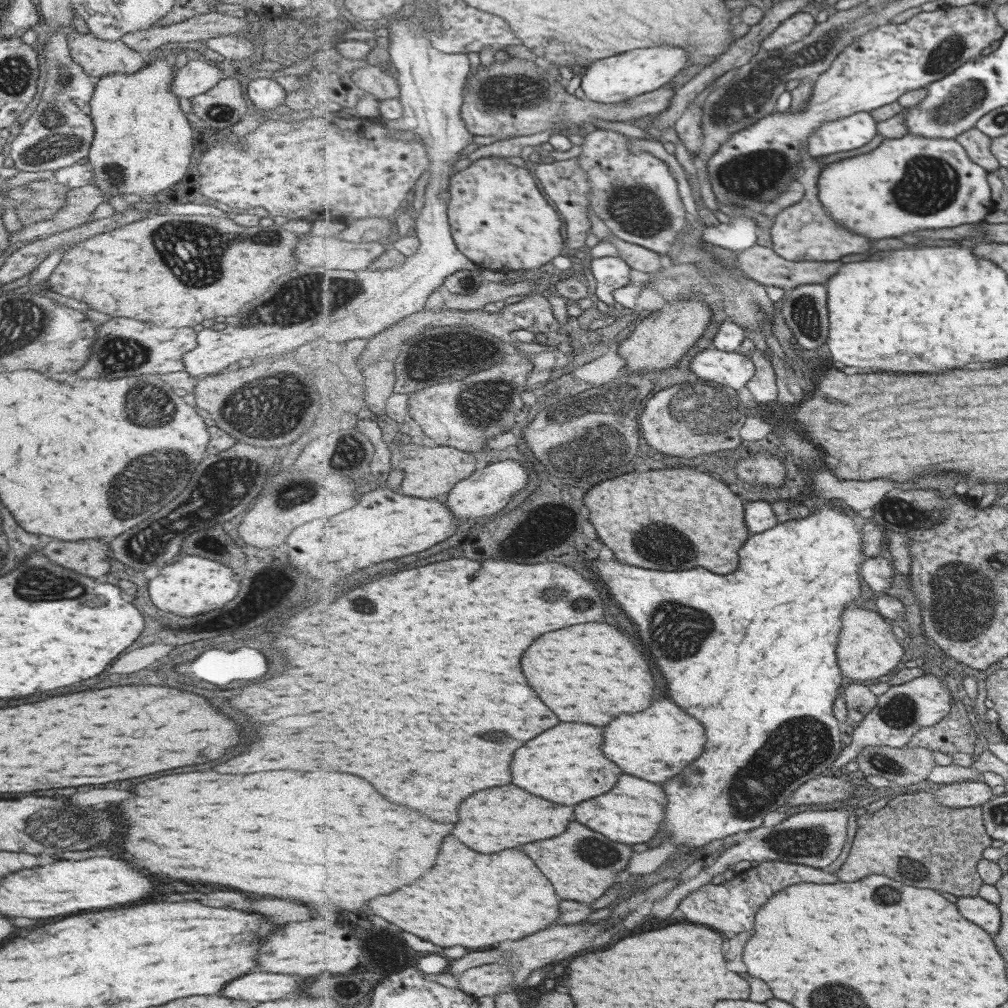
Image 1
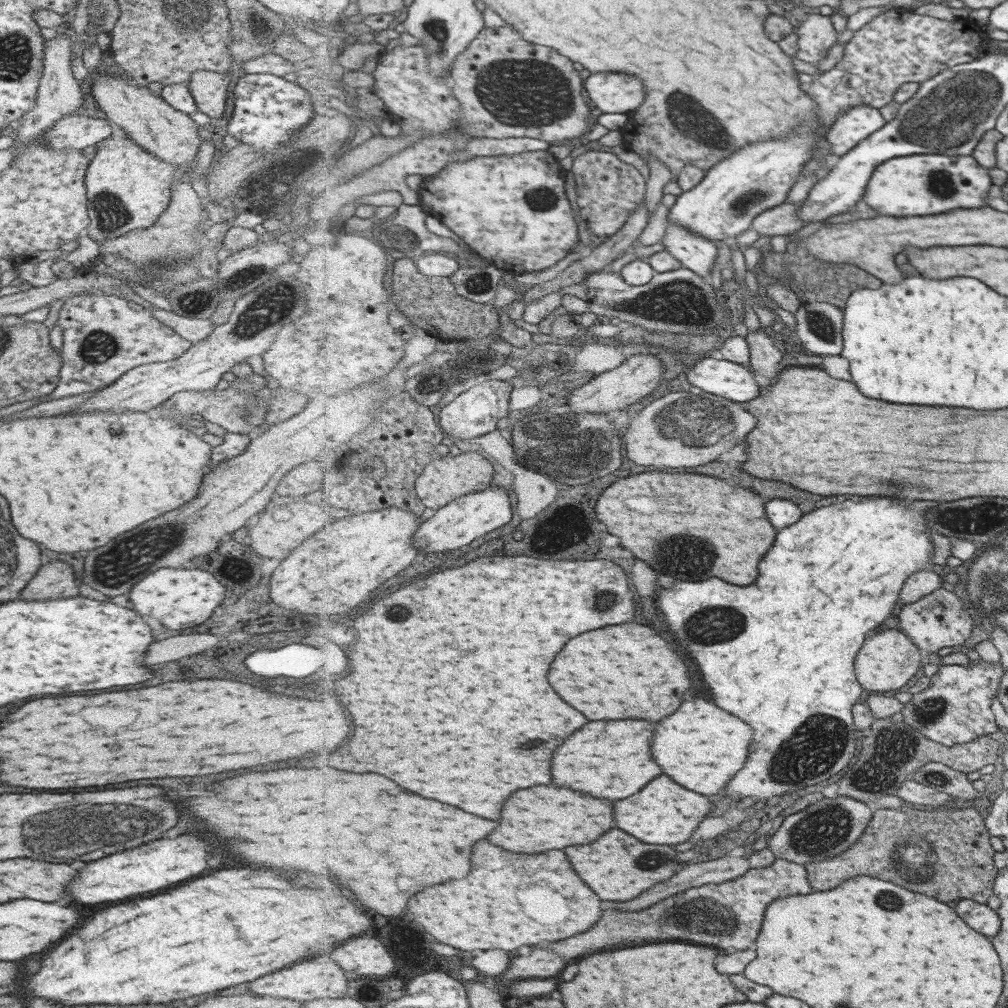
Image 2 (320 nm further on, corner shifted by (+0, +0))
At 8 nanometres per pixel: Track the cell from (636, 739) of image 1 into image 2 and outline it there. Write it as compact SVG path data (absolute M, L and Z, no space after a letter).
M695 700L695 702L683 702L683 706L669 718L665 718L657 728L657 740L653 740L653 754L657 756L657 764L665 768L665 774L673 776L679 784L685 784L685 788L693 788L695 792L701 792L705 796L715 796L727 788L727 784L737 776L737 772L745 766L747 754L753 740L753 728L743 722L741 718L721 710L709 700Z

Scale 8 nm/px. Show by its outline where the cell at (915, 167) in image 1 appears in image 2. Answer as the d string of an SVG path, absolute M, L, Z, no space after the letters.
M923 153L921 155L898 156L881 163L868 182L863 201L869 204L878 216L935 216L961 208L985 208L987 189L991 185L989 170L973 156L949 156L944 154Z

